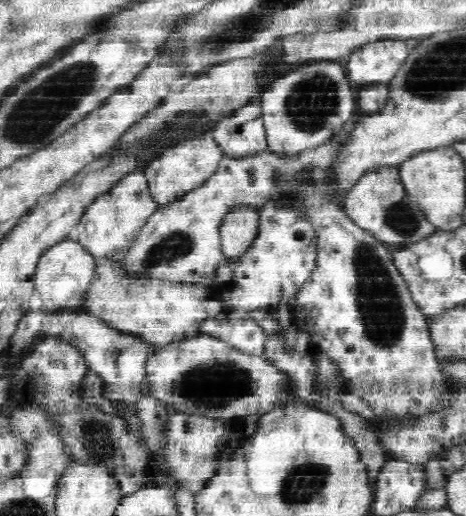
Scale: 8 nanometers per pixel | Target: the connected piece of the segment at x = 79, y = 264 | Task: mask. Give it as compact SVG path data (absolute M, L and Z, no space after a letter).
M73 234L58 240L47 247L37 259L31 283L39 293L45 309L77 309L83 307L83 299L93 278L93 254L87 251L83 243L79 243Z

